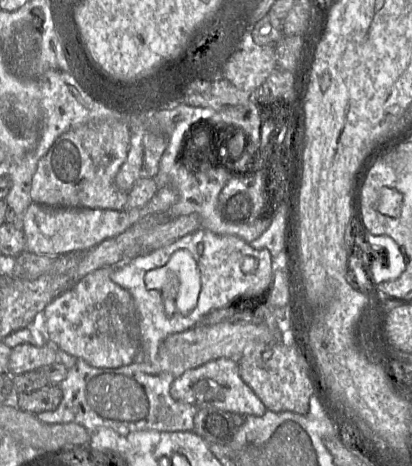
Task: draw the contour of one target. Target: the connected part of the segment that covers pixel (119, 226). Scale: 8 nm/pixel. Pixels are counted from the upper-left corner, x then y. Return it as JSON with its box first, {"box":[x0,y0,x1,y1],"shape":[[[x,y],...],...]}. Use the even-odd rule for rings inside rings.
{"box":[23,186,177,256],"shape":[[[162,186],[145,206],[130,210],[47,206],[32,202],[23,215],[26,250],[46,256],[87,252],[102,241],[123,233],[148,215],[168,212],[176,199],[177,194],[172,187]]]}

